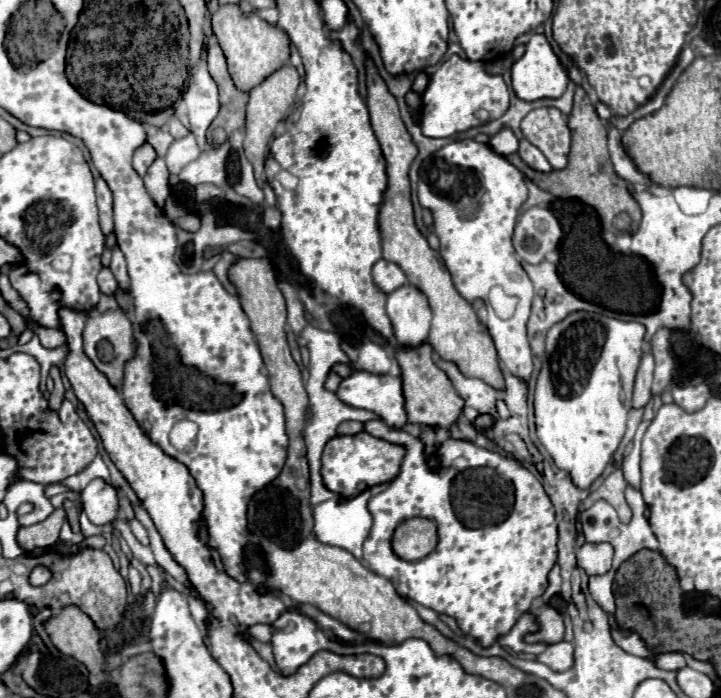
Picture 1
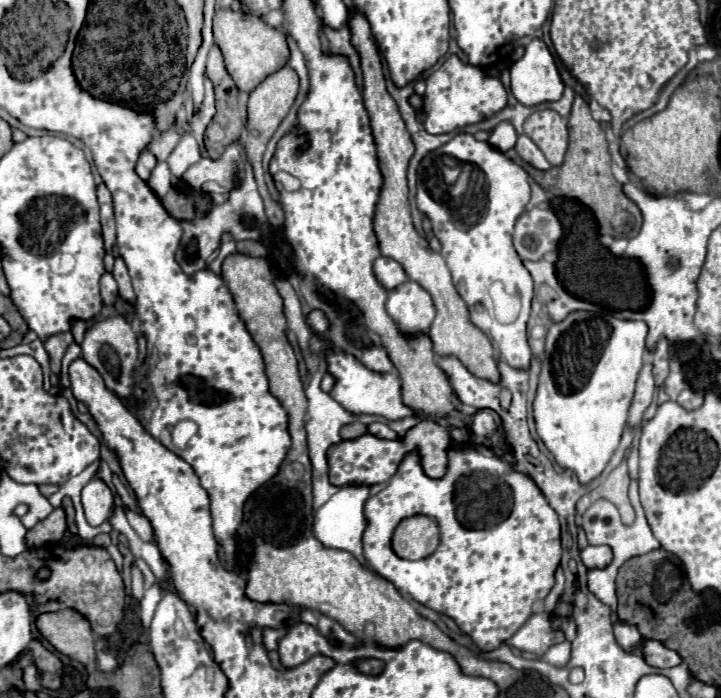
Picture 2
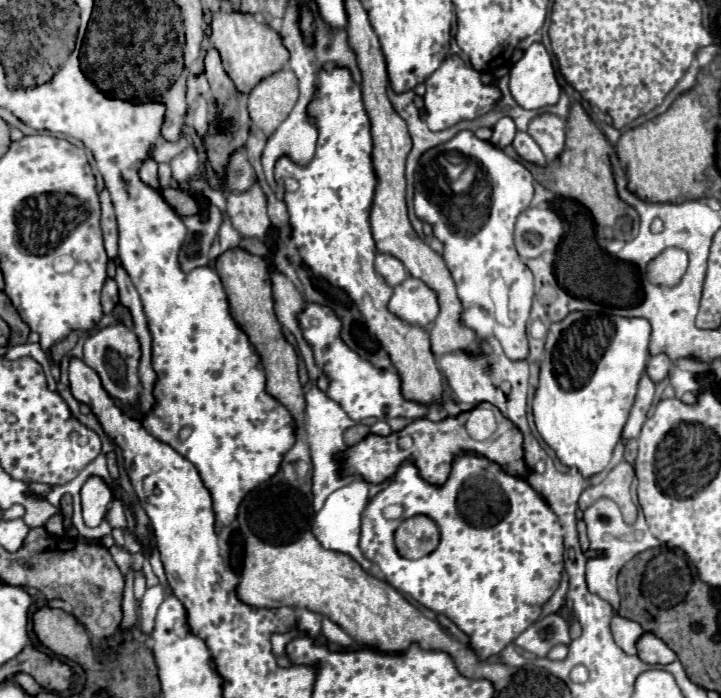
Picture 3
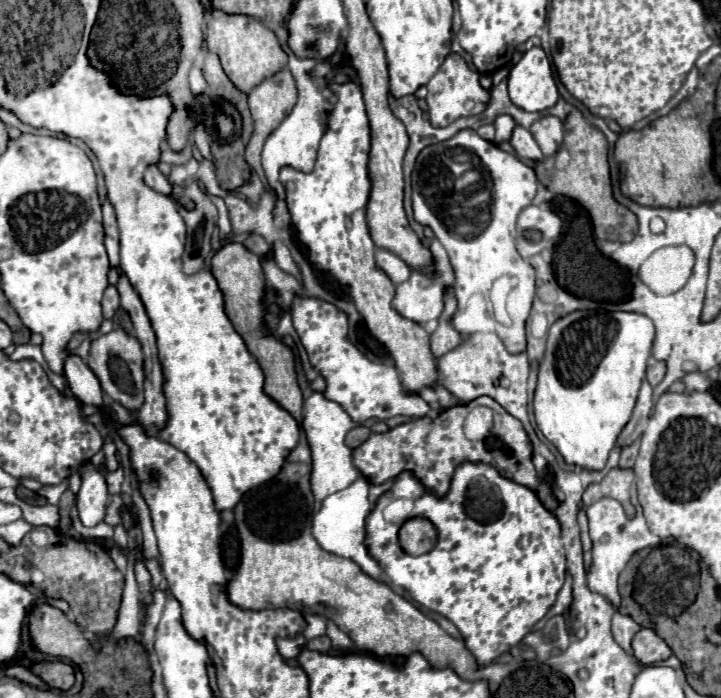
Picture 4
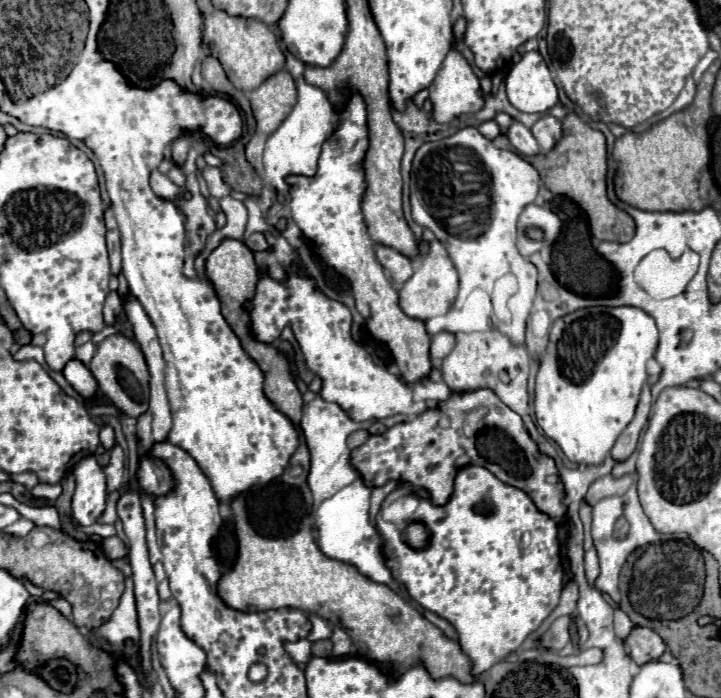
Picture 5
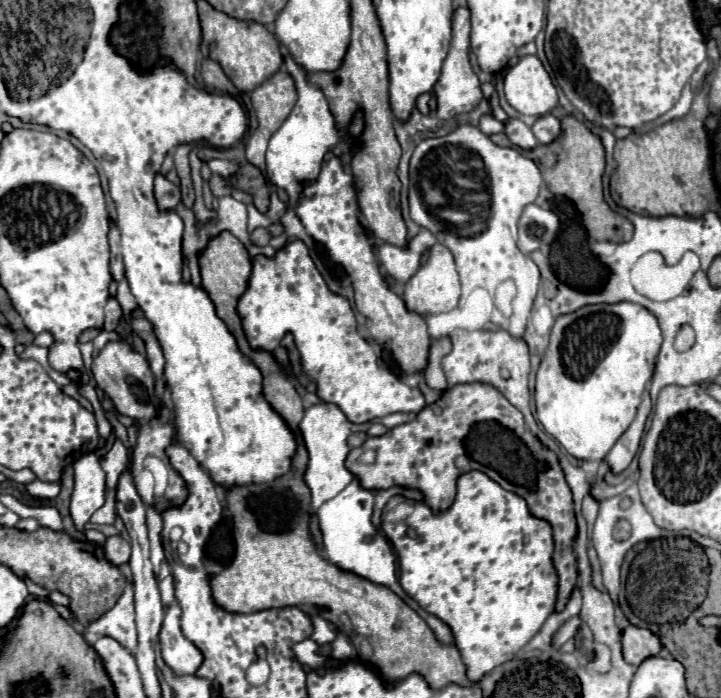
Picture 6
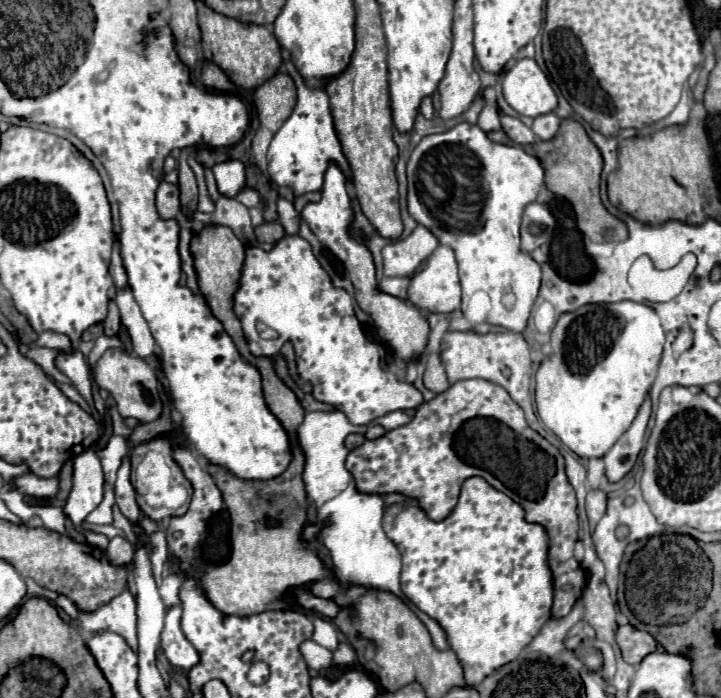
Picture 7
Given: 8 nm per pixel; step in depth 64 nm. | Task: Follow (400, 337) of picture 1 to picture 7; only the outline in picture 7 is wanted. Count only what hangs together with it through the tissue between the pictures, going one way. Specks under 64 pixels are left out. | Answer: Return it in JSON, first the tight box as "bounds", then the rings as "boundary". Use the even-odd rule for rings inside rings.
{"bounds":[408,246,460,314],"boundary":[[[438,246],[420,272],[410,278],[408,300],[432,314],[450,314],[460,308],[460,282],[454,250]]]}

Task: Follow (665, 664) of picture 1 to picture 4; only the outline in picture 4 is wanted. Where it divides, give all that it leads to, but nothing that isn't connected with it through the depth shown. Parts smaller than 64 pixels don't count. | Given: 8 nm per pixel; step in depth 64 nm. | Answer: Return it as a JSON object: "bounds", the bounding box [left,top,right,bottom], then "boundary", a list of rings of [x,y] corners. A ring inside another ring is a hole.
{"bounds":[632,628,672,666],"boundary":[[[646,628],[634,636],[632,650],[634,650],[634,656],[640,660],[640,664],[644,666],[662,662],[672,656],[672,650],[668,648],[668,644],[656,632],[646,630]]]}

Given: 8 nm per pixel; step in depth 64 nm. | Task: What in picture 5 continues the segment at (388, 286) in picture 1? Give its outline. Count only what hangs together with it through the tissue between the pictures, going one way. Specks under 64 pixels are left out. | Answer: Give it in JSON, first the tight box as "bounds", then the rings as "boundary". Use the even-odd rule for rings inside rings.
{"bounds":[376,246,412,284],"boundary":[[[376,246],[376,258],[378,262],[382,264],[382,268],[386,268],[390,272],[390,278],[392,282],[396,284],[402,284],[406,282],[410,276],[412,276],[412,260],[402,256],[400,252],[388,248],[388,246]]]}

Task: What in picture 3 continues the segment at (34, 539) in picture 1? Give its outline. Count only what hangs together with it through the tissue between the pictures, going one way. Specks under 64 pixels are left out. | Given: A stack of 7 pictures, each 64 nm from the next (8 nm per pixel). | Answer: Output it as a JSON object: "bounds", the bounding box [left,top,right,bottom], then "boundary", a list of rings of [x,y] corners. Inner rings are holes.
{"bounds":[44,512,64,538],"boundary":[[[58,512],[58,514],[54,514],[46,524],[44,524],[44,528],[46,528],[46,532],[50,534],[50,536],[56,536],[56,538],[60,538],[60,536],[64,536],[64,526],[62,526],[62,514]]]}

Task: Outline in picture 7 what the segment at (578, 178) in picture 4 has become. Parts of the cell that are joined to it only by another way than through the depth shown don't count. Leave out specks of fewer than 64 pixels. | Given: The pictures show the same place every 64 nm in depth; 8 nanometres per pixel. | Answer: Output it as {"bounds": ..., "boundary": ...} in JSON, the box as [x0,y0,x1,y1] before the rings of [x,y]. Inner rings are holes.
{"bounds":[524,118,628,242],"boundary":[[[566,118],[562,120],[560,130],[552,140],[548,142],[538,140],[536,144],[526,146],[524,150],[540,160],[548,190],[552,190],[556,196],[566,198],[572,204],[576,212],[578,228],[586,238],[594,242],[622,242],[628,238],[628,226],[616,216],[612,216],[600,200],[600,174],[602,174],[604,162],[602,162],[600,150],[590,140],[590,136],[586,134],[580,122]]]}

